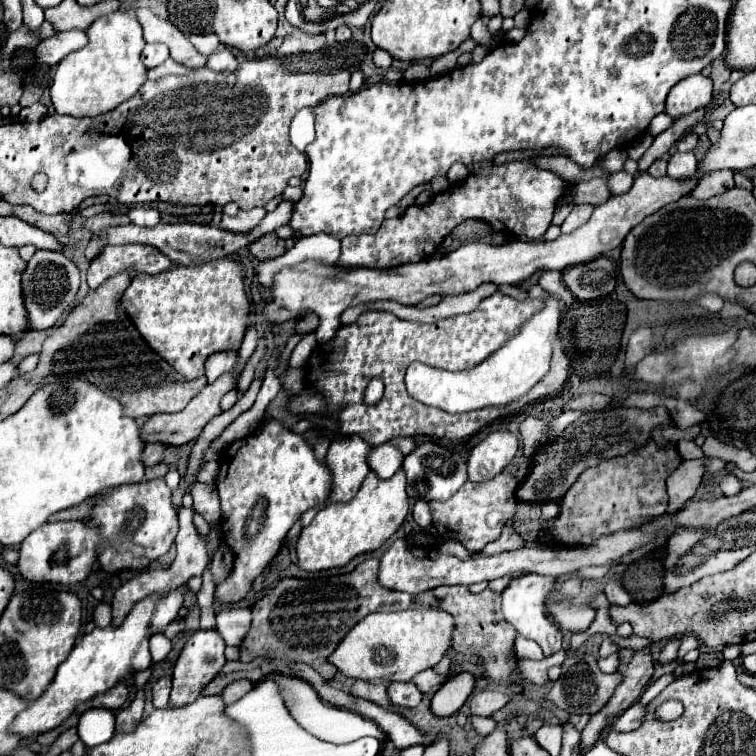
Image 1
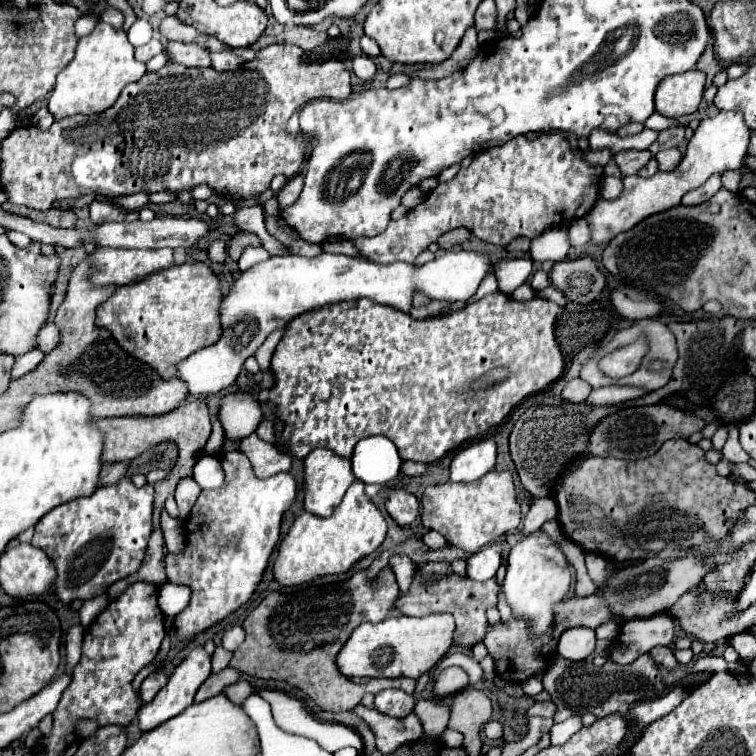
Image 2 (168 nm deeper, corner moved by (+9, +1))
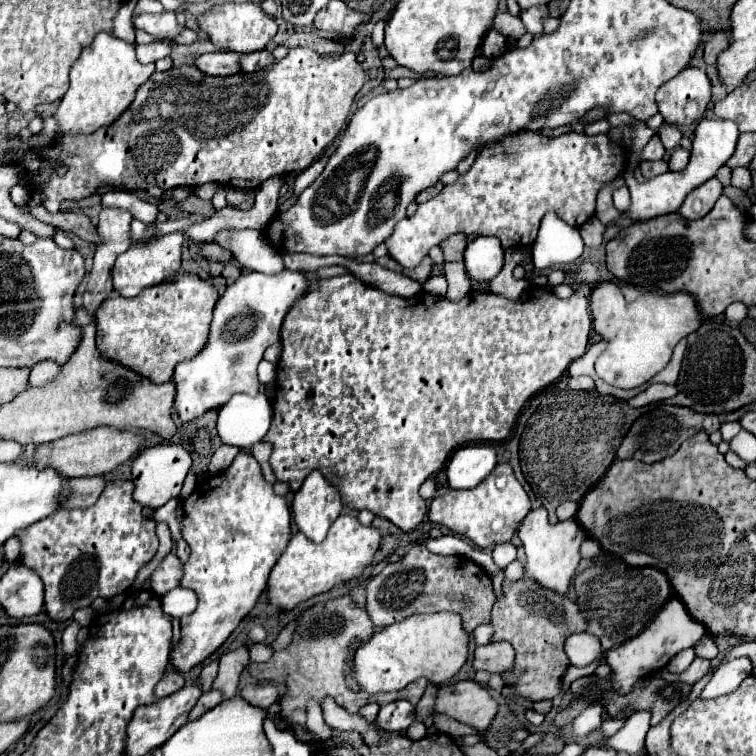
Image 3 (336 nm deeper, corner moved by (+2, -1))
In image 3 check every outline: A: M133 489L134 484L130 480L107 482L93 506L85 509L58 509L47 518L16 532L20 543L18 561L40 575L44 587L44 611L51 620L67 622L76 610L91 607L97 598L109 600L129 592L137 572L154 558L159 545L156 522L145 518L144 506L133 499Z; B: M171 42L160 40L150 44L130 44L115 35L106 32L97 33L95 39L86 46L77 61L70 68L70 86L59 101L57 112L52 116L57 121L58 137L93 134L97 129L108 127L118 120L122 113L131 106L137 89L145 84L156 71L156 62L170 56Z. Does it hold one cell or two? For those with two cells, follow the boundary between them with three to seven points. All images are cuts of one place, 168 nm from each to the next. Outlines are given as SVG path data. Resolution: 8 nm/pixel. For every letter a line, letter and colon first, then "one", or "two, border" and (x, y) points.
A: one
B: two, border (135, 45), (135, 56), (141, 62), (155, 63)

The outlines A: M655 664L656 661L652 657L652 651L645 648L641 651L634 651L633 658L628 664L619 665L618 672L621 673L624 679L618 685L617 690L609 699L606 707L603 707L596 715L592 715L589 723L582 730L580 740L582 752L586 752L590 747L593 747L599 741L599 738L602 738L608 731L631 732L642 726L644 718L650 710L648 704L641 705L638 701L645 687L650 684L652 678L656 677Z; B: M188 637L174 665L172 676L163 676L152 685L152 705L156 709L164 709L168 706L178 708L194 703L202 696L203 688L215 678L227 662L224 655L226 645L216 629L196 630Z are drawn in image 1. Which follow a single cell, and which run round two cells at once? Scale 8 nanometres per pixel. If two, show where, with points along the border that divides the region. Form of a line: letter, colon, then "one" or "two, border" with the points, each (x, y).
A: two, border (637, 702), (635, 701), (621, 712), (603, 730), (605, 732)
B: two, border (172, 676), (170, 691), (168, 705)

